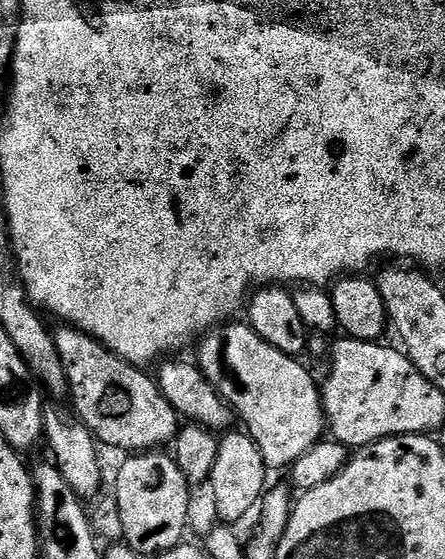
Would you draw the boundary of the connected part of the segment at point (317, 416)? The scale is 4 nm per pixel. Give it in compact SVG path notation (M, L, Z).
M228 322L217 326L201 335L200 357L198 363L202 374L214 386L214 390L232 408L233 413L242 423L243 431L252 437L262 454L265 466L269 470L276 468L291 469L292 464L306 454L325 435L326 417L322 388L316 380L303 368L295 356L287 356L282 350L274 350L270 342L258 338L258 334L247 323Z

